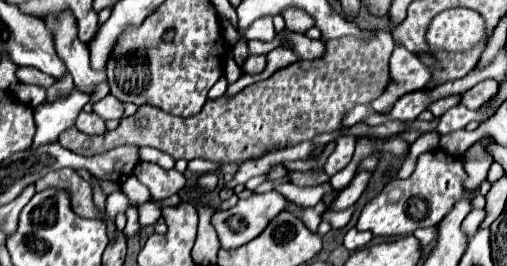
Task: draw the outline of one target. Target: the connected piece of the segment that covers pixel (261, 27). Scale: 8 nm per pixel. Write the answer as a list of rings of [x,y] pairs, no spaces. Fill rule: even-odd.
[[[269,16],[259,18],[251,24],[251,28],[245,34],[249,40],[261,40],[261,42],[273,42],[275,40],[275,28],[273,28],[273,20]]]

